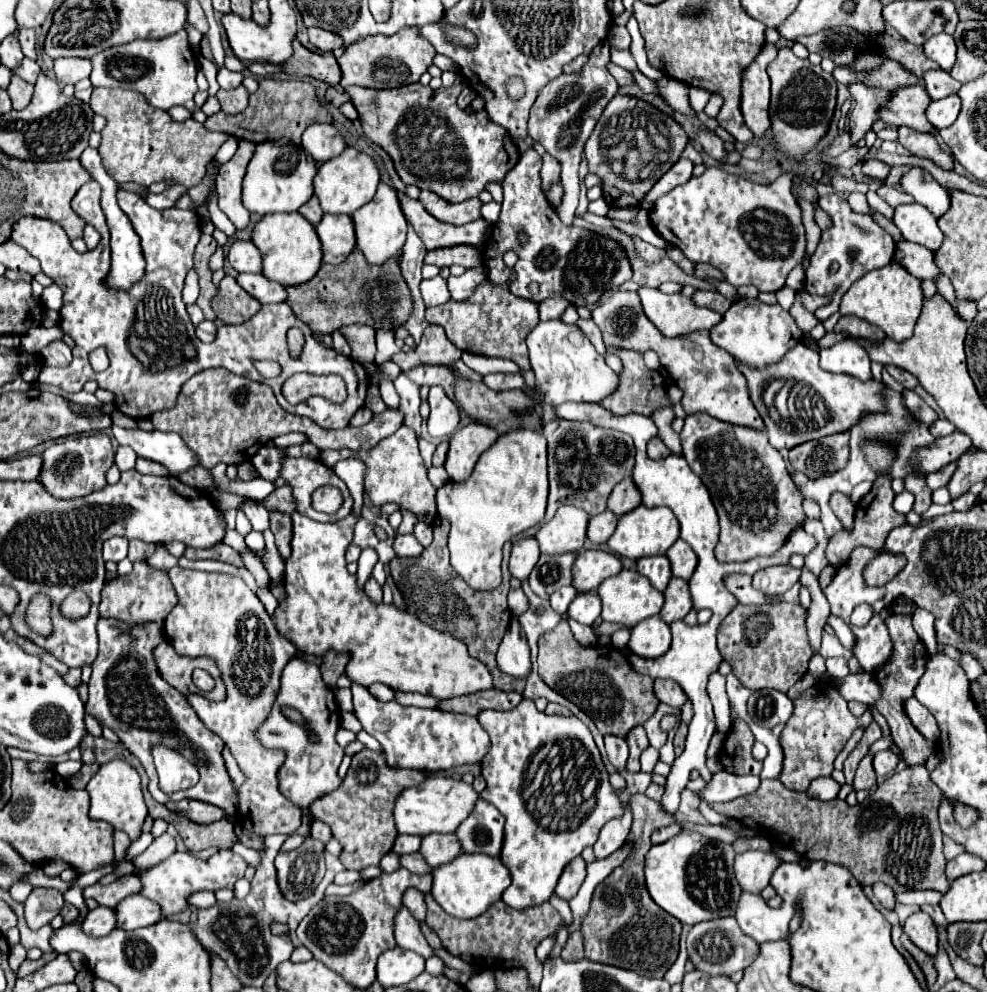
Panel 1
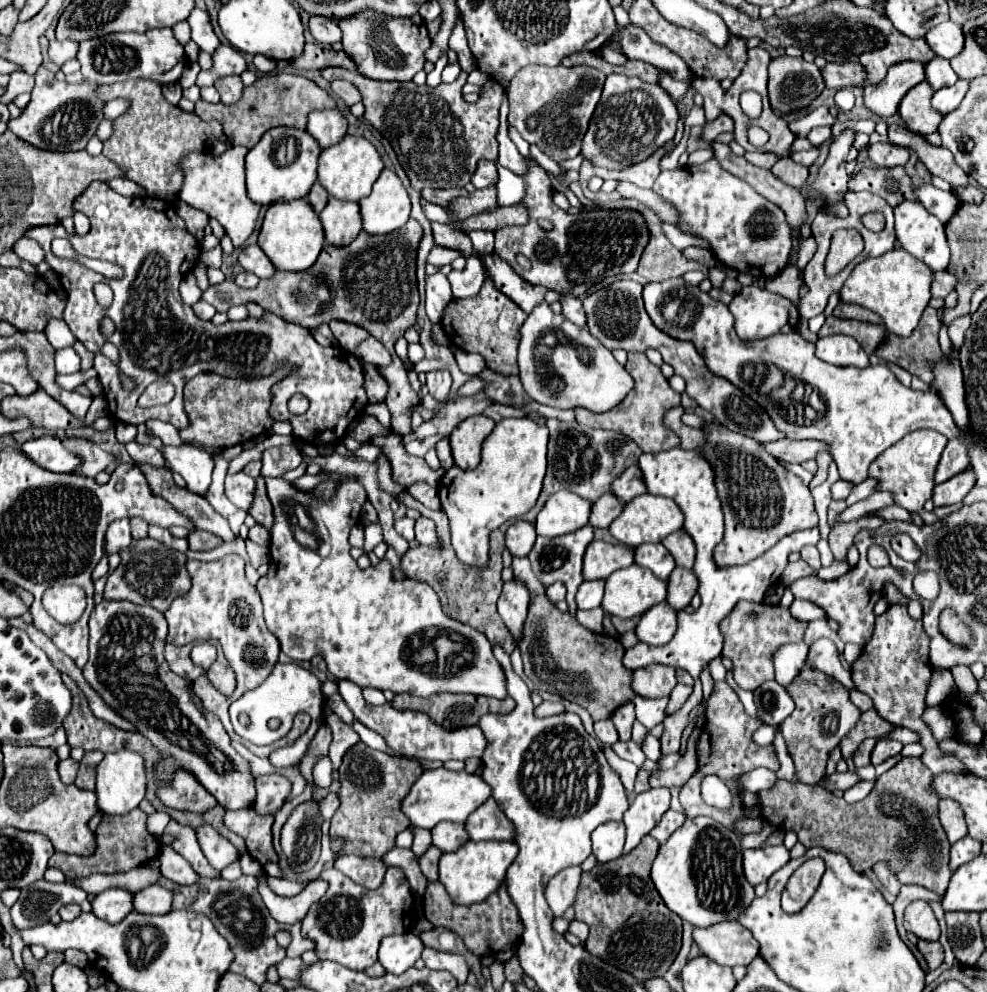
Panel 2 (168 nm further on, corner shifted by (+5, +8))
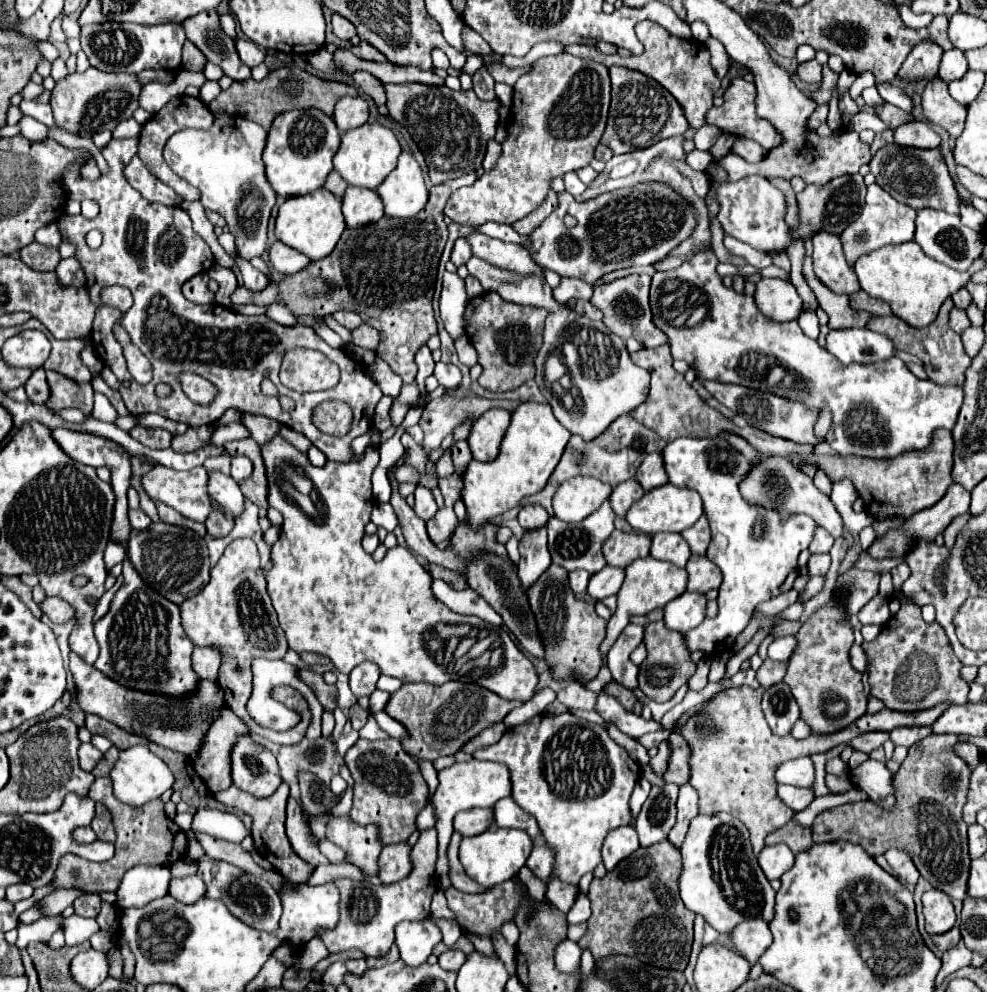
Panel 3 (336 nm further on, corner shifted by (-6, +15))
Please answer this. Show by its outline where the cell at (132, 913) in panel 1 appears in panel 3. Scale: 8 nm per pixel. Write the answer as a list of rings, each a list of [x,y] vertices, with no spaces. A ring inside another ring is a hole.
[[[187,876],[187,878],[173,878],[169,894],[183,904],[193,904],[205,896],[205,890],[207,890],[205,882],[199,876]]]

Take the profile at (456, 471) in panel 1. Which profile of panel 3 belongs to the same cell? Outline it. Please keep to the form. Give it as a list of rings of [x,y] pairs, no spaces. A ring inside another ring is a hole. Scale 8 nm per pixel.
[[[491,408],[475,420],[467,440],[475,460],[491,462],[497,458],[501,440],[509,428],[509,418],[511,418],[509,410]]]

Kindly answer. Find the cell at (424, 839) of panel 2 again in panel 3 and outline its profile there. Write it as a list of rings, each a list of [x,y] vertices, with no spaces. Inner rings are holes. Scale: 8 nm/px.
[[[423,830],[417,844],[411,850],[415,860],[413,872],[395,884],[373,886],[371,882],[339,880],[341,890],[341,920],[333,932],[321,932],[329,952],[345,952],[351,948],[361,950],[365,956],[385,956],[395,940],[395,926],[403,920],[425,920],[429,918],[431,898],[435,894],[435,860],[437,860],[437,830]]]

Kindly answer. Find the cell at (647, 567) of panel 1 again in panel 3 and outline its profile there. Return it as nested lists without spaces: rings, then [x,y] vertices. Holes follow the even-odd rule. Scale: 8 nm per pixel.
[[[655,534],[651,544],[651,556],[683,568],[691,556],[691,550],[681,534]]]

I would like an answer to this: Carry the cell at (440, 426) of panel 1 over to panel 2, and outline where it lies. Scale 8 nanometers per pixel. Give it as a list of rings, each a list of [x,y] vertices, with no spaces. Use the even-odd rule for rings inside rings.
[[[430,371],[430,373],[426,373],[426,385],[428,385],[430,395],[434,399],[438,399],[442,405],[446,405],[450,385],[452,385],[450,373],[448,371]]]

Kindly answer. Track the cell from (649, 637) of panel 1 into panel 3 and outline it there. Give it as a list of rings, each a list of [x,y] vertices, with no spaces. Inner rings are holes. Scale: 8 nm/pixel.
[[[685,592],[665,606],[665,624],[677,632],[689,632],[705,620],[705,594]]]

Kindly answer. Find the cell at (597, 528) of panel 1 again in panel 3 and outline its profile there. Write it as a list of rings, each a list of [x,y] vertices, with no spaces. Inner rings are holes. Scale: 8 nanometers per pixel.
[[[635,478],[625,480],[625,482],[621,482],[619,486],[615,486],[615,488],[613,488],[613,494],[611,494],[611,498],[609,498],[615,514],[623,518],[623,516],[627,514],[627,510],[631,508],[631,504],[637,502],[637,500],[643,496],[643,492],[645,492],[645,490],[641,488],[641,484],[639,484]]]

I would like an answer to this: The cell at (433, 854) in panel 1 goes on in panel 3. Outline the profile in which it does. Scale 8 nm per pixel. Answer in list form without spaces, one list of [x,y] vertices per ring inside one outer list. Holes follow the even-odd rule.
[[[473,808],[459,812],[455,816],[455,830],[463,836],[477,836],[493,826],[493,810],[491,808]]]

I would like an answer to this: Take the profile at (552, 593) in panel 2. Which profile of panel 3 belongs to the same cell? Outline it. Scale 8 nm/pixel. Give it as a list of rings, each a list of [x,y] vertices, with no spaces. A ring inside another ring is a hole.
[[[575,570],[575,572],[571,572],[569,574],[569,584],[571,584],[571,588],[573,588],[573,592],[575,594],[579,594],[579,592],[585,592],[587,590],[587,582],[589,582],[589,572],[587,570]]]

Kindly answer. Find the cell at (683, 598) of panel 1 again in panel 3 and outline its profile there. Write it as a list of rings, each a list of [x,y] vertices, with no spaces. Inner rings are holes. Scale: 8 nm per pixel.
[[[691,556],[687,562],[687,572],[689,572],[689,584],[687,590],[689,592],[709,592],[713,588],[721,586],[721,570],[711,564],[711,560],[707,556]]]

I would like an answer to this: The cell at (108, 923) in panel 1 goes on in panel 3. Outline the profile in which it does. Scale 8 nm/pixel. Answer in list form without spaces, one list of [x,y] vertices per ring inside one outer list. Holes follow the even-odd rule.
[[[135,866],[125,876],[117,890],[119,908],[141,908],[155,898],[167,896],[171,872],[167,866]]]

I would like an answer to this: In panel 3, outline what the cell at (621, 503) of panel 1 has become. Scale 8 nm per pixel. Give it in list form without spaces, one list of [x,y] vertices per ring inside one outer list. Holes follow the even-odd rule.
[[[653,452],[649,454],[641,468],[637,470],[637,482],[643,486],[643,490],[651,490],[651,488],[657,488],[657,486],[663,486],[667,484],[667,472],[665,472],[665,466],[663,466],[663,454],[661,452]]]

